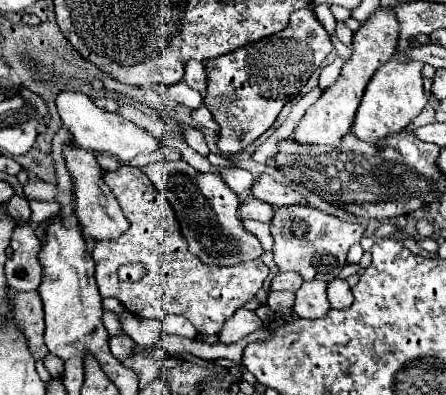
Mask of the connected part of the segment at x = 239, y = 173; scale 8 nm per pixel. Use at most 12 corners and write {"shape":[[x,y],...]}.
{"shape":[[208,153],[212,167],[236,193],[250,195],[254,177],[224,155]]}

